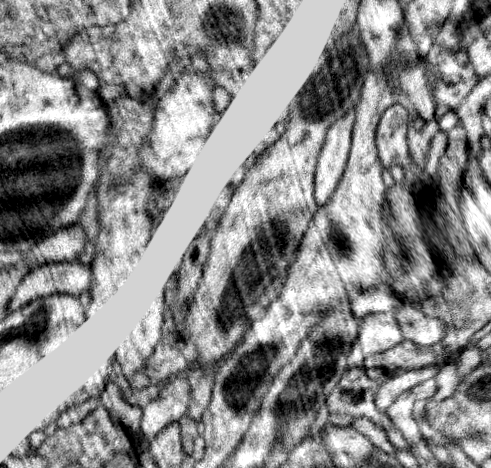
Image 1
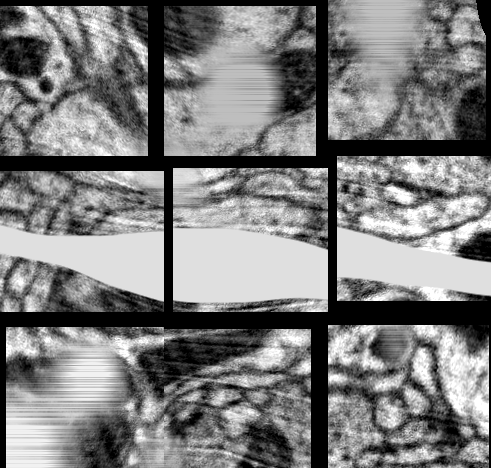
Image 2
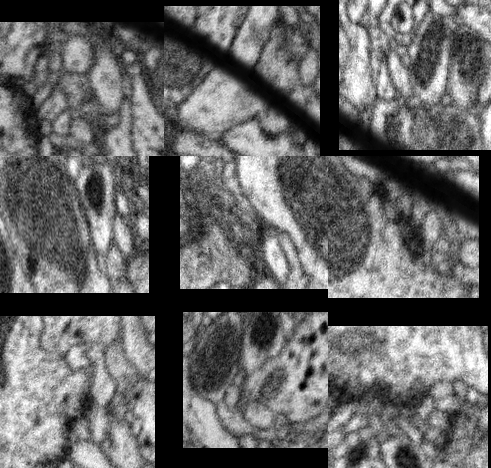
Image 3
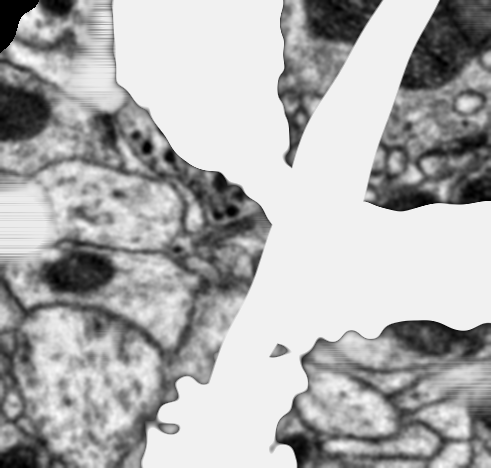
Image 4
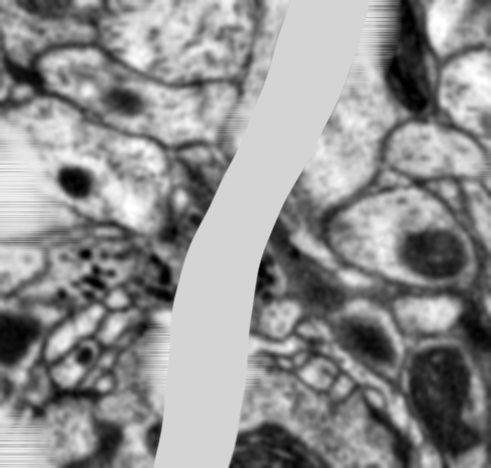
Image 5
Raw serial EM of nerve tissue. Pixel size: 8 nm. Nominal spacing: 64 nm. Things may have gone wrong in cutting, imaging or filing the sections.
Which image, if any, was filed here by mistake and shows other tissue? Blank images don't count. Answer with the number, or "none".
3

